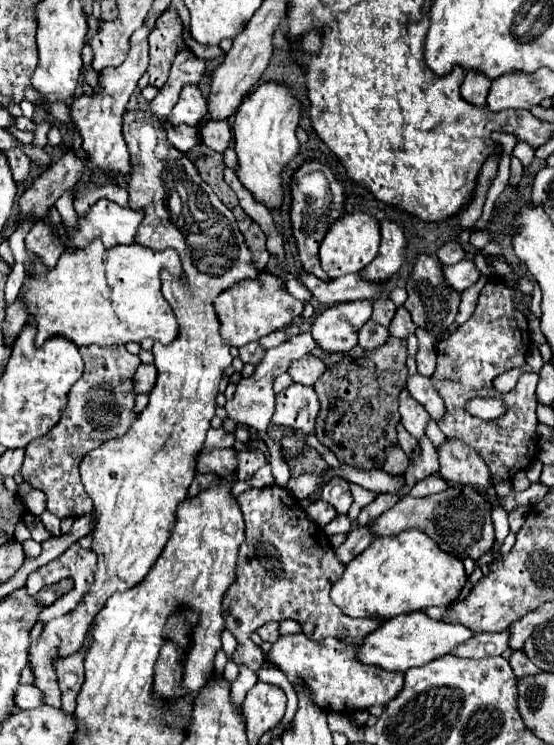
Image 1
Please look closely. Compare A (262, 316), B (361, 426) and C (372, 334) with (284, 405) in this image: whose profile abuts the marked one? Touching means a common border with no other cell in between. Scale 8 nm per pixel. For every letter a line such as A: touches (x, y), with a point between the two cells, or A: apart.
A: apart
B: touches (319, 407)
C: apart

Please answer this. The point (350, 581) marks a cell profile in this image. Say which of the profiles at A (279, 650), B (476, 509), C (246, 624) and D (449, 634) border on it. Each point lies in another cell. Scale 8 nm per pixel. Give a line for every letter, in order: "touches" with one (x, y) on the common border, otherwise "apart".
A: apart
B: touches (428, 536)
C: touches (339, 607)
D: touches (405, 613)

